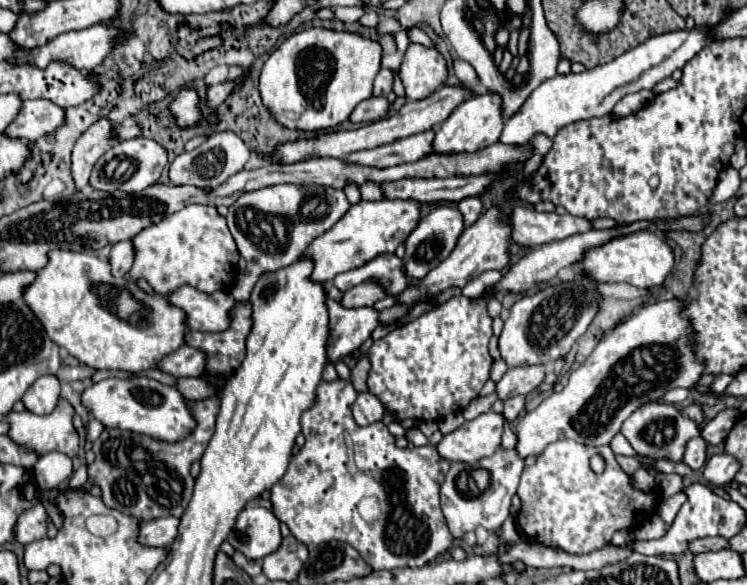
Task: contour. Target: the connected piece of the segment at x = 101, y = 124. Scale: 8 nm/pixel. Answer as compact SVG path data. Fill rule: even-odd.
M108 118L96 120L76 142L72 150L72 176L78 188L82 188L92 174L98 158L116 146L120 140L116 138L116 126Z

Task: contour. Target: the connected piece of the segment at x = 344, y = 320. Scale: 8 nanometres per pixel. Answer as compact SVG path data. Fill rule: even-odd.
M328 300L330 310L330 344L328 358L338 362L342 356L360 348L372 330L378 326L380 312L374 306L364 308L344 308L342 304Z

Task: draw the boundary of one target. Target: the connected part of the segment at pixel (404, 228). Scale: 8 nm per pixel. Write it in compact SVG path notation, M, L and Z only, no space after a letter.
M380 200L380 202L358 202L346 212L346 216L310 244L310 258L314 260L314 280L334 280L334 276L360 268L380 254L394 254L408 234L416 228L420 216L420 202L414 200Z

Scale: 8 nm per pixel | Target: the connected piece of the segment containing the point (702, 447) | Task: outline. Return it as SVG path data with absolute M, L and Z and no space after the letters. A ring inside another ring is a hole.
M702 436L690 440L690 444L686 446L686 456L682 458L692 470L698 470L704 466L704 462L708 460L708 444Z

